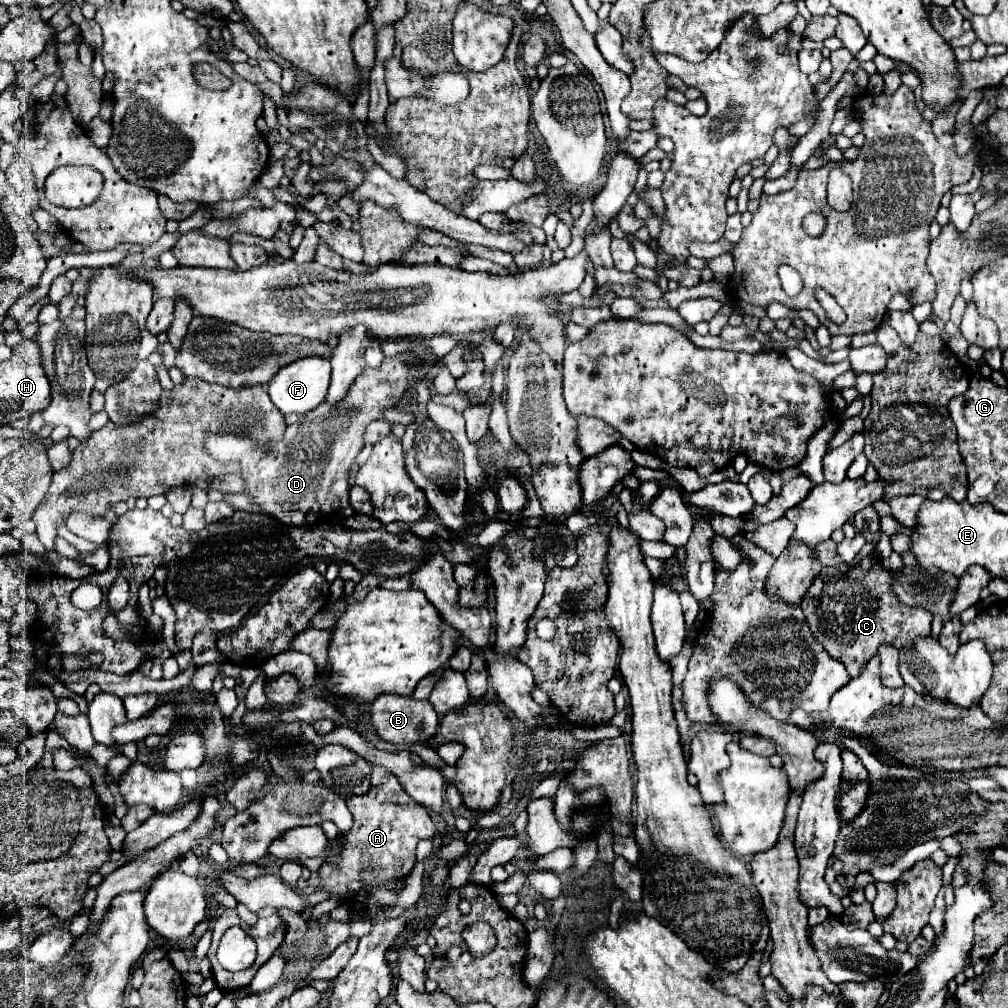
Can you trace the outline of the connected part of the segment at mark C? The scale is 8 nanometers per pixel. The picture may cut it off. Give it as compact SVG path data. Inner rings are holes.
M875 556L861 560L857 568L847 568L847 580L827 580L819 576L817 584L803 596L803 612L815 638L837 656L851 678L857 678L881 644L903 648L907 640L931 632L931 614L923 608L911 608L897 600L889 588L889 572L881 568Z

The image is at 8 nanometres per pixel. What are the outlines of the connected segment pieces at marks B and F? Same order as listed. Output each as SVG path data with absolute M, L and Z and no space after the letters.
M379 696L379 700L373 700L369 704L369 714L377 734L395 746L403 746L403 742L413 744L413 742L421 741L425 744L429 742L431 736L435 736L439 726L439 716L435 716L435 710L431 708L427 700L419 702L419 700L403 698L403 696Z
M321 356L301 358L301 360L295 360L295 362L283 366L273 376L273 380L269 382L269 396L271 396L273 404L281 410L281 414L305 414L325 400L329 380L331 380L329 358L321 358Z

